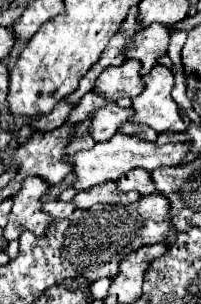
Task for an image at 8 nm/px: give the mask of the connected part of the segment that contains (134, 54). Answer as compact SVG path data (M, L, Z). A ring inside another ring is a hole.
M148 25L140 35L134 35L134 39L126 45L124 55L126 59L138 59L142 61L142 75L146 75L154 65L158 65L158 57L168 53L170 43L170 29L166 25Z

